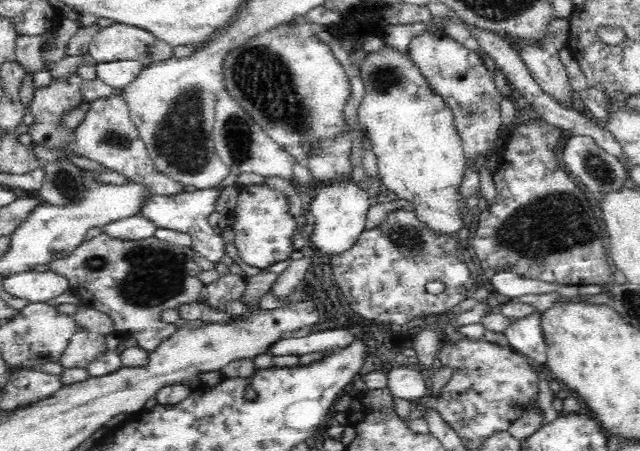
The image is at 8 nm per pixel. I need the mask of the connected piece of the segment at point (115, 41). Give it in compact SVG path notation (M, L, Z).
M116 22L92 37L87 56L93 63L139 60L148 67L174 57L174 50L149 30Z

